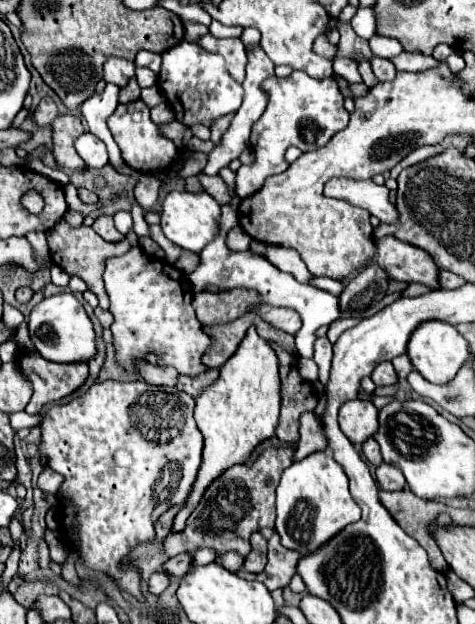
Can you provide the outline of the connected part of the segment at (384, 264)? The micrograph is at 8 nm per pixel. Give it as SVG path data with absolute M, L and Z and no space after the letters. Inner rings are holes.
M393 236L379 238L375 240L375 244L377 244L377 262L385 272L389 272L393 280L421 282L425 286L439 288L437 282L439 268L425 250L407 242L399 242Z

